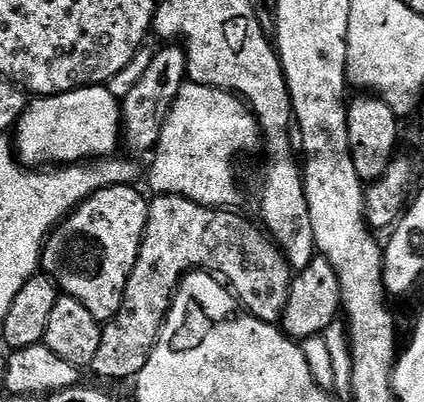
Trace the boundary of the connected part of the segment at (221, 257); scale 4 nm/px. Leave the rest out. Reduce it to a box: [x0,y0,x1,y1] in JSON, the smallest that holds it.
[89,193,292,380]

